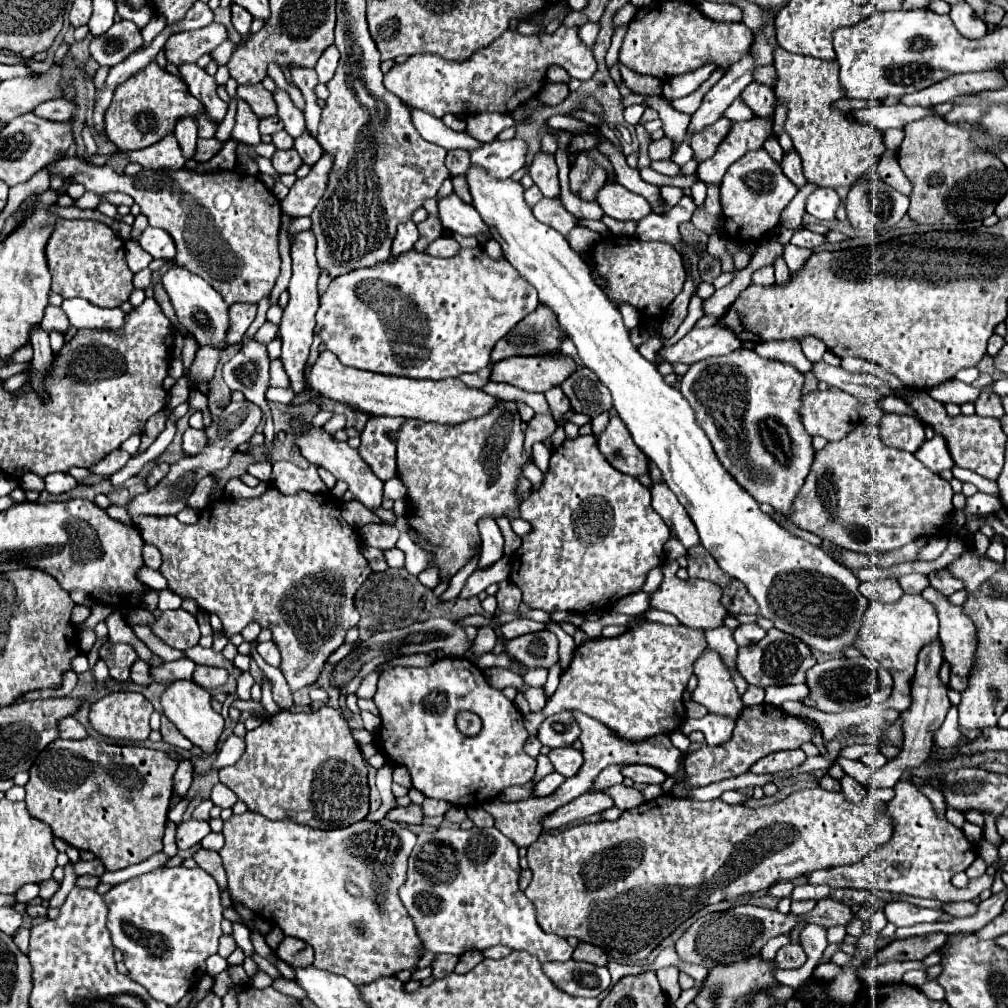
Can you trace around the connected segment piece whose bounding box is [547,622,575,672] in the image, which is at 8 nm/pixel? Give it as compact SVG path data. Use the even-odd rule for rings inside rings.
M555 622L547 624L547 630L551 630L551 632L559 638L559 654L561 654L559 666L561 666L561 672L565 672L565 670L567 670L567 666L569 666L569 662L573 660L575 642L573 642L573 638L571 638L569 634L565 634L565 632L559 628L559 624L555 624Z

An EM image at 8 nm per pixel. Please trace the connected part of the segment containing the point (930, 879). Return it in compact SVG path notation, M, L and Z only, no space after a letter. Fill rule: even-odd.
M899 782L895 786L895 798L885 804L885 814L893 820L893 840L881 850L873 850L867 854L861 862L851 866L837 866L837 868L825 868L821 872L813 872L809 876L809 884L829 884L831 888L863 888L863 890L885 890L885 892L897 892L897 894L909 894L919 898L931 898L939 902L971 901L979 897L985 889L990 889L995 877L983 874L983 876L971 879L965 888L955 888L951 884L951 876L957 872L965 872L975 862L975 848L965 838L963 830L953 826L947 818L939 818L931 800L923 796L911 782Z

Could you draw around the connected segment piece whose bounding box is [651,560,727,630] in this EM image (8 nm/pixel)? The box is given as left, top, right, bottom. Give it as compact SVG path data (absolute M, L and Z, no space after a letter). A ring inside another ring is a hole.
M667 560L663 565L663 584L659 590L651 596L651 606L657 610L671 612L683 626L697 628L697 630L711 630L723 626L723 620L727 616L725 606L721 604L721 588L707 580L679 580L676 573L679 565L676 560Z

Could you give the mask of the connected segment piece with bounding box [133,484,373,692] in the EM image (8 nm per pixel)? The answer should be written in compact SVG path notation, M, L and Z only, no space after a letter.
M269 484L269 490L257 498L217 498L217 500L211 500L199 514L199 520L191 526L187 524L181 524L175 516L133 516L133 526L139 530L143 542L147 544L153 544L159 548L161 552L161 558L163 558L163 564L159 568L159 572L165 576L167 580L167 590L175 592L177 596L181 598L193 598L197 602L199 608L203 608L205 612L213 612L221 618L223 626L225 626L225 632L229 636L237 634L237 630L243 630L243 622L239 620L247 620L249 622L259 622L261 628L269 628L271 634L273 634L273 642L275 646L279 648L281 652L281 672L289 684L289 688L295 692L299 690L301 686L311 686L317 682L327 658L343 644L345 640L345 634L349 628L357 626L359 622L359 612L355 608L355 594L359 590L359 586L369 578L369 574L373 572L371 566L367 564L367 560L363 558L361 554L361 538L359 538L359 532L347 524L341 516L341 508L339 508L339 500L335 496L327 496L327 494L311 494L311 492L305 492L301 490L299 494L291 494L291 496L285 496L281 494L273 484Z

